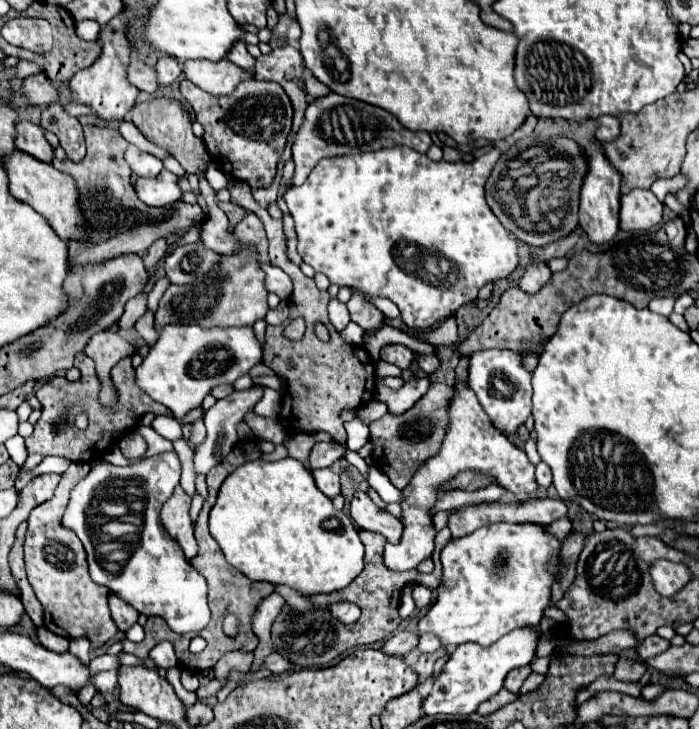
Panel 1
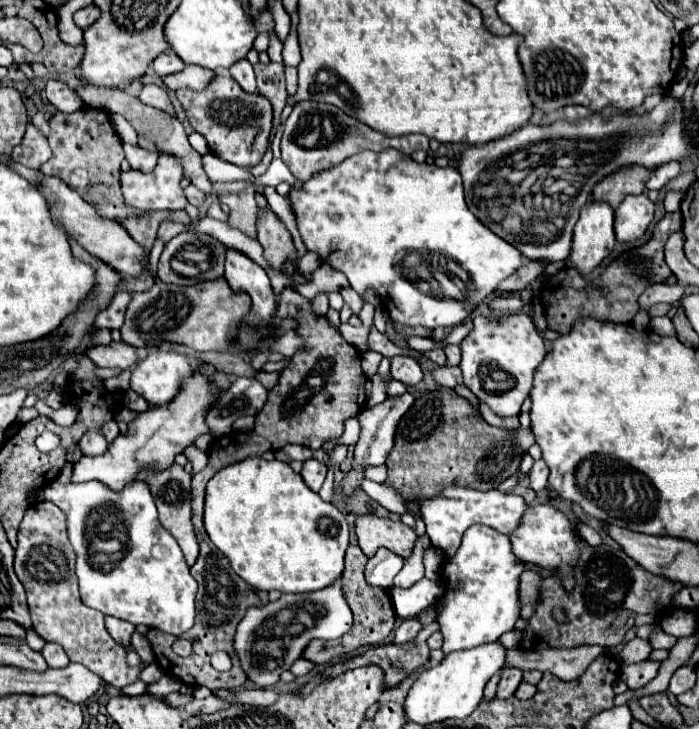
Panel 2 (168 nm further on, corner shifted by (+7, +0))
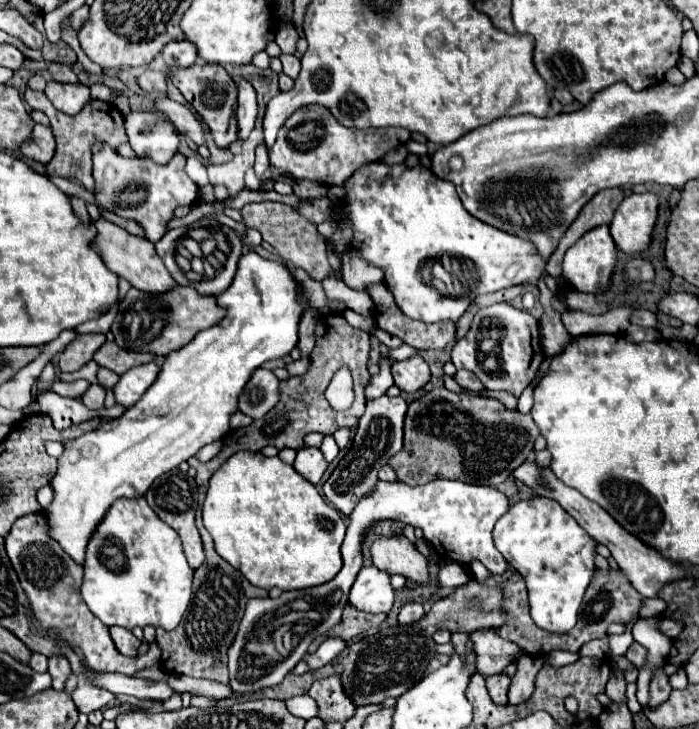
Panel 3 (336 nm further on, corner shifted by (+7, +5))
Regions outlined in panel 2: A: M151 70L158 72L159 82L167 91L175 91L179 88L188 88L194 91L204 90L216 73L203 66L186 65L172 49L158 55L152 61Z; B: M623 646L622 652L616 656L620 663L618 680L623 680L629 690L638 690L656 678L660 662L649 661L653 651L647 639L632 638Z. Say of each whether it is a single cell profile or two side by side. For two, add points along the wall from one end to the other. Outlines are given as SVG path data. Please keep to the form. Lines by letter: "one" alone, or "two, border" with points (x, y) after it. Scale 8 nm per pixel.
A: two, border (187, 65), (179, 71), (163, 75), (159, 78)
B: two, border (647, 659), (633, 662), (620, 665)

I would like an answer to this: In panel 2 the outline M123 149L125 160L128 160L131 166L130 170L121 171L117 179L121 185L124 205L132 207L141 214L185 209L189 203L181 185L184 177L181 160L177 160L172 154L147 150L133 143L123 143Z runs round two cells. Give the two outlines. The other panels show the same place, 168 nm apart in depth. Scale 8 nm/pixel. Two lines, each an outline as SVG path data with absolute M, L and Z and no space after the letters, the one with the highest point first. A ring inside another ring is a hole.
M123 143L125 152L125 160L128 160L131 169L140 172L152 172L158 161L159 153L147 150L140 145L133 145L133 143Z
M161 152L152 172L145 173L134 169L121 171L117 180L121 185L124 205L132 207L135 211L143 214L185 209L189 203L181 185L183 177L184 170L181 160L177 160L176 156L172 156L172 154Z

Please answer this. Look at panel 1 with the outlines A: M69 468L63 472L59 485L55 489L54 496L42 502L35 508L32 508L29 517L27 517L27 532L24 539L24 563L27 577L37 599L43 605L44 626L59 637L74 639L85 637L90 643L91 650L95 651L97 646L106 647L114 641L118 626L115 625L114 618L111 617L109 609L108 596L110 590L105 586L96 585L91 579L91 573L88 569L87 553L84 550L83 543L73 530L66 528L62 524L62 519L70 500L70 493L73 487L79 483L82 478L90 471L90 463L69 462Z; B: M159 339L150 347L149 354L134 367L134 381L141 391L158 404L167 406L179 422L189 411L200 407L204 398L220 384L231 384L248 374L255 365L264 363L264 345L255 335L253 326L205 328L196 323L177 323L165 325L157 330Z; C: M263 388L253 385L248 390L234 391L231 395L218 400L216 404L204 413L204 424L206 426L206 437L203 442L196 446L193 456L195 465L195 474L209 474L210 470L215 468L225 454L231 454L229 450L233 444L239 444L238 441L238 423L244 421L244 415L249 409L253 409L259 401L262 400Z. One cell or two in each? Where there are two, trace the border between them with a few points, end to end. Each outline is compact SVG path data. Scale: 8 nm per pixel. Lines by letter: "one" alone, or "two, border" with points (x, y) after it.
A: one
B: one
C: one

